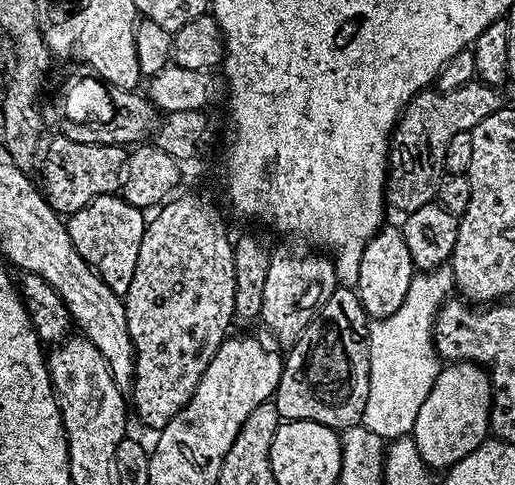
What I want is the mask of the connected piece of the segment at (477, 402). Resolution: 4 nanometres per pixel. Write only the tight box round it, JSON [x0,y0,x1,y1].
[412,361,491,469]

